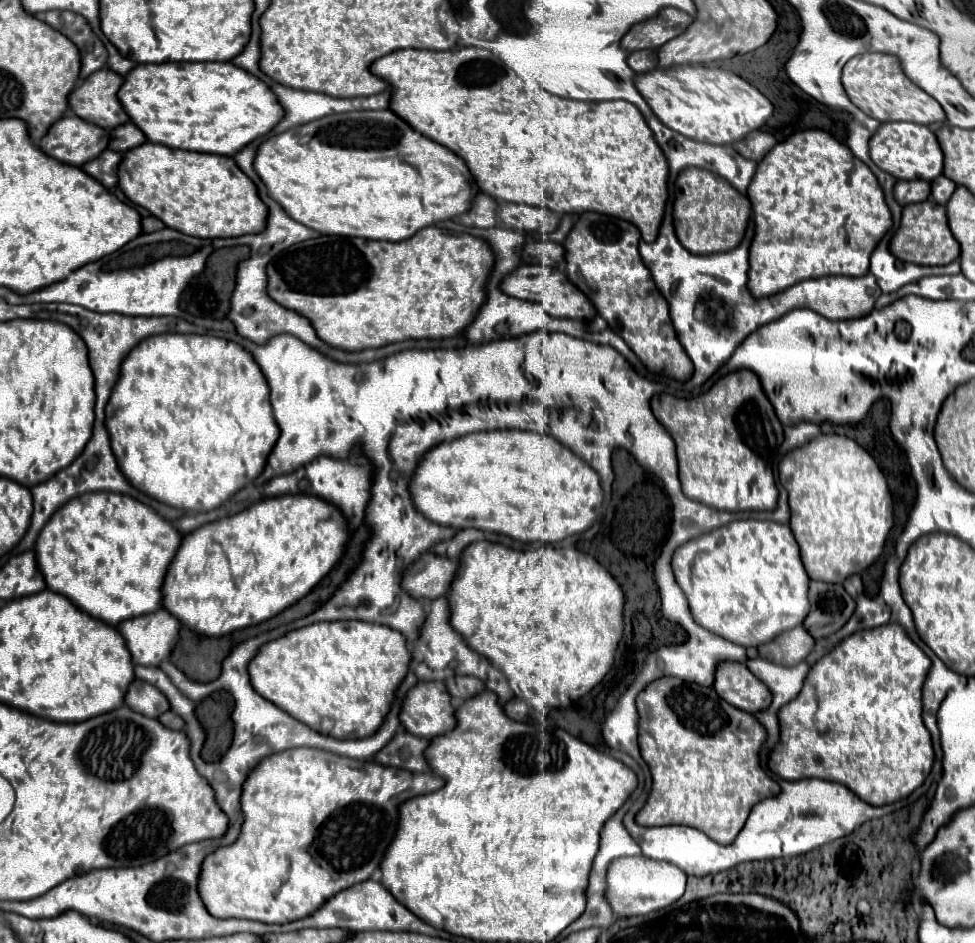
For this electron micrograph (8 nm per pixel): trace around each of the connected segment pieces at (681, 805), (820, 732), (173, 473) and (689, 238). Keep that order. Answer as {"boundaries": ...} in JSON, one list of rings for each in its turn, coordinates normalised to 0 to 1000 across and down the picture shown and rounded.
{"boundaries":[[[[676,719],[653,740],[655,749],[655,791],[670,821],[670,836],[664,853],[653,863],[659,876],[703,874],[723,882],[737,895],[750,895],[760,882],[772,853],[797,844],[799,831],[783,817],[778,797],[787,783],[785,772],[768,755],[739,742],[731,730],[701,723],[696,719]]],[[[922,662],[877,670],[832,706],[822,736],[799,755],[801,787],[789,802],[789,814],[805,827],[848,825],[865,829],[893,853],[916,853],[943,836],[957,814],[957,787],[947,770],[945,730],[955,708],[953,696]]],[[[163,354],[163,356],[153,356],[149,358],[143,367],[138,367],[132,378],[126,382],[124,388],[124,401],[120,409],[116,411],[116,418],[112,422],[112,428],[108,433],[108,452],[114,462],[114,473],[120,484],[122,494],[126,494],[126,503],[132,507],[132,511],[149,522],[151,526],[169,532],[177,539],[186,539],[192,543],[212,543],[223,537],[227,537],[231,530],[235,530],[239,524],[243,524],[251,513],[259,511],[272,496],[274,484],[278,481],[282,469],[286,467],[286,452],[280,443],[278,437],[278,426],[276,426],[276,407],[266,392],[266,386],[259,382],[259,378],[245,365],[231,361],[231,358],[221,358],[214,354]]],[[[717,178],[701,180],[692,197],[690,238],[696,257],[709,269],[737,269],[758,261],[770,229],[770,214],[764,206],[754,201],[744,189]]]]}

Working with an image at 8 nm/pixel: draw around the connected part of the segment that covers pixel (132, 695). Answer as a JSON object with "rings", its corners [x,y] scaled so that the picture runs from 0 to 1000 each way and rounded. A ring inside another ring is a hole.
{"rings":[[[138,721],[132,727],[128,744],[134,753],[149,757],[153,761],[163,761],[165,757],[169,757],[175,751],[169,736],[163,734],[157,725],[147,723],[147,721]]]}

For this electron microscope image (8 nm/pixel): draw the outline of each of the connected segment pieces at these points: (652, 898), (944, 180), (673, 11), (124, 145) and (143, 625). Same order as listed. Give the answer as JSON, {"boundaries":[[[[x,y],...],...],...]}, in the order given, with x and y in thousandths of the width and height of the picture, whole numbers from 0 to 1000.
{"boundaries":[[[[662,908],[653,910],[635,910],[625,918],[623,925],[623,954],[635,971],[655,971],[666,969],[686,959],[694,957],[703,946],[705,929],[694,918],[684,914],[670,914]]],[[[963,187],[955,193],[955,208],[959,210],[961,216],[971,216],[979,199],[982,199],[982,195],[975,193],[971,187]]],[[[682,8],[674,17],[651,25],[639,40],[641,53],[664,53],[664,51],[678,51],[688,40],[701,36],[705,28],[711,23],[711,17],[698,13],[694,8]]],[[[132,129],[132,131],[124,131],[122,136],[114,138],[112,157],[118,161],[130,161],[130,159],[136,159],[149,151],[151,151],[149,142]]],[[[161,647],[143,655],[128,657],[120,664],[126,672],[136,702],[145,706],[163,706],[175,696],[177,683],[184,677],[186,660],[171,647]]]]}

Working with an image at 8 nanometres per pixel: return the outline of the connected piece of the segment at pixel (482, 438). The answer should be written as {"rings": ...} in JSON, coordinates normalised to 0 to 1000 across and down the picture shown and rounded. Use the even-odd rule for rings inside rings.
{"rings":[[[534,456],[487,458],[442,475],[430,490],[422,524],[428,541],[442,554],[465,560],[491,560],[536,575],[575,575],[582,568],[604,562],[618,543],[621,522],[614,505],[602,490],[563,460]]]}

